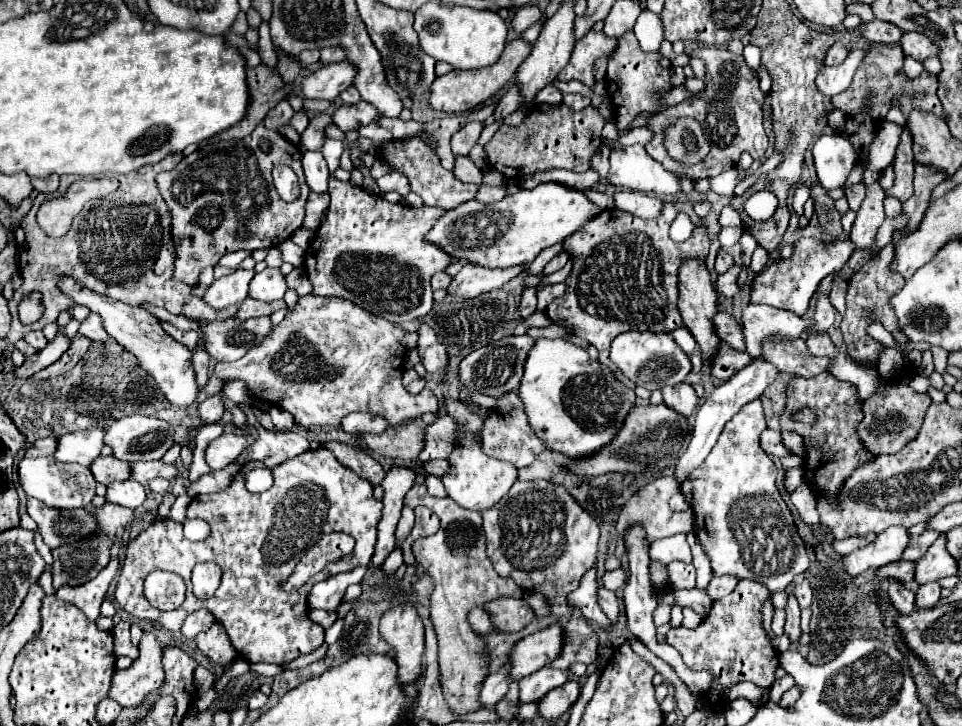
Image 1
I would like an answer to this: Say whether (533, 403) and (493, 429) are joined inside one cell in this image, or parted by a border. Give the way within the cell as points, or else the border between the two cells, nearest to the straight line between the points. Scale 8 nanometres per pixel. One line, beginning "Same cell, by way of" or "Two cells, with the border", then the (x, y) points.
Two cells, with the border (517, 391), (517, 395), (523, 402), (524, 412), (532, 430), (545, 443), (547, 449)

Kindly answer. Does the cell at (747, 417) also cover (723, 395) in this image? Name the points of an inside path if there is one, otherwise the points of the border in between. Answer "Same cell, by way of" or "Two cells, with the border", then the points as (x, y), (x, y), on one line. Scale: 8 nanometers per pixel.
Two cells, with the border (691, 474), (708, 457), (708, 454), (710, 454), (715, 443), (718, 441), (726, 422), (729, 422), (746, 404), (760, 399)

